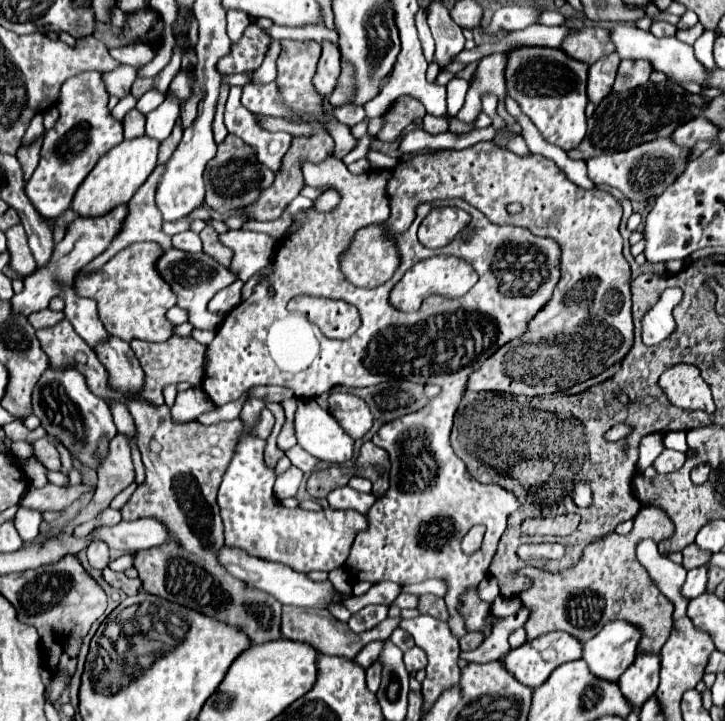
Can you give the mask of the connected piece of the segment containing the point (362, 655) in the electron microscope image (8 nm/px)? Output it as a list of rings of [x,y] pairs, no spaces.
[[[372,641],[370,645],[366,645],[366,647],[358,653],[358,657],[356,657],[354,661],[366,669],[366,667],[370,667],[370,665],[378,659],[378,653],[382,653],[382,641]]]

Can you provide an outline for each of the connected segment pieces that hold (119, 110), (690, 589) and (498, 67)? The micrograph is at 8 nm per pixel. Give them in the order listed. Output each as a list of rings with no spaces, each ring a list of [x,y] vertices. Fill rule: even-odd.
[[[128,95],[128,97],[120,99],[120,101],[118,101],[118,105],[116,105],[116,107],[114,107],[114,111],[112,111],[112,113],[114,113],[114,117],[116,117],[119,122],[122,122],[124,115],[134,107],[134,103],[136,103],[136,99],[134,99],[132,95]]]
[[[696,567],[692,571],[688,571],[688,577],[686,577],[686,583],[682,587],[682,593],[684,597],[688,599],[694,599],[698,595],[702,595],[706,591],[706,581],[708,581],[708,567]]]
[[[500,53],[488,55],[478,63],[476,77],[466,95],[466,105],[464,105],[466,113],[458,113],[458,117],[462,121],[474,123],[478,119],[478,115],[482,113],[480,99],[484,93],[494,93],[500,101],[504,99],[504,93],[506,93],[506,85],[504,85],[504,77],[502,77],[504,69],[506,69],[506,57]]]

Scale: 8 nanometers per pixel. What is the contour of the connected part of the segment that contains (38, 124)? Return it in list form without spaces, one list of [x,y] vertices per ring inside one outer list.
[[[36,115],[34,119],[32,119],[32,123],[30,123],[30,127],[28,127],[28,131],[26,131],[26,135],[24,135],[24,145],[28,145],[28,143],[32,143],[36,137],[40,137],[44,133],[44,125],[42,125],[42,115]]]

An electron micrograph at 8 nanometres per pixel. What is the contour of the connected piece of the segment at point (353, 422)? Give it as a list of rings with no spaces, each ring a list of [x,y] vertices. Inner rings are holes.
[[[332,393],[330,395],[330,413],[338,419],[338,423],[354,439],[362,439],[374,423],[374,417],[372,417],[366,401],[358,399],[352,393]]]

